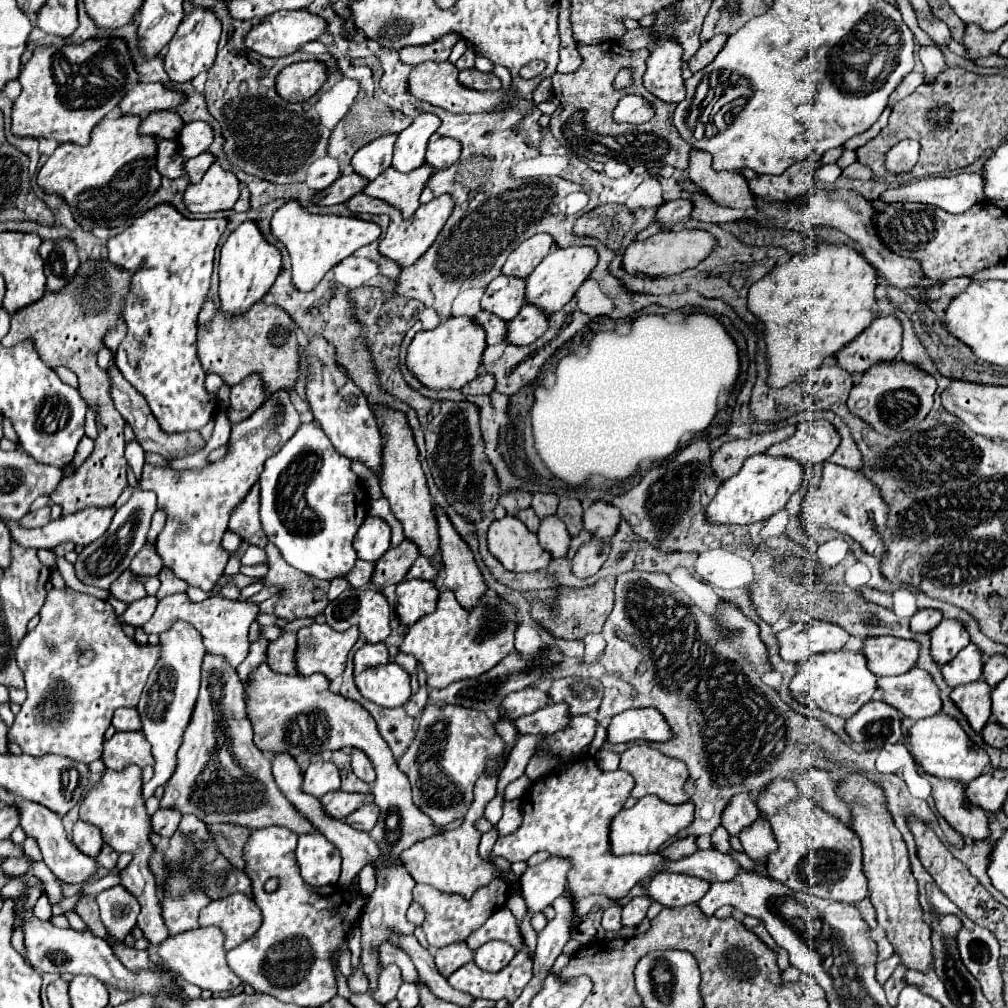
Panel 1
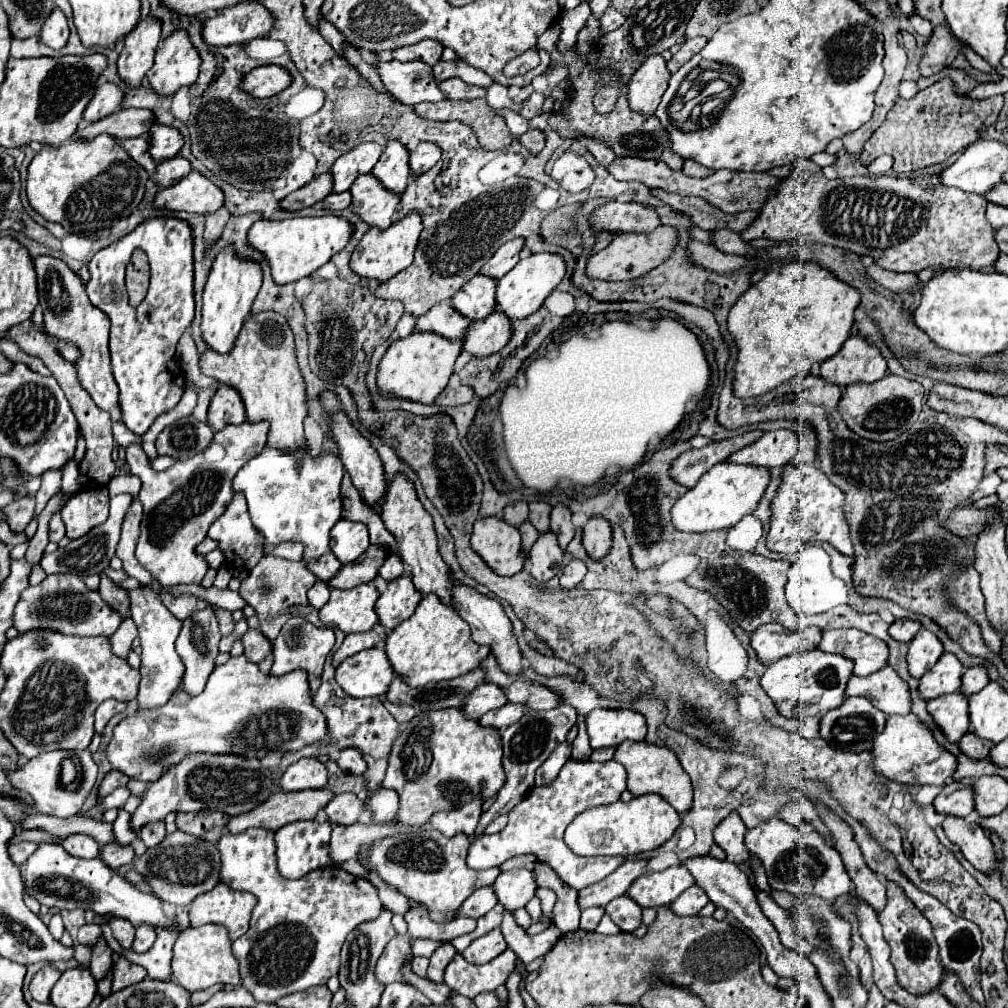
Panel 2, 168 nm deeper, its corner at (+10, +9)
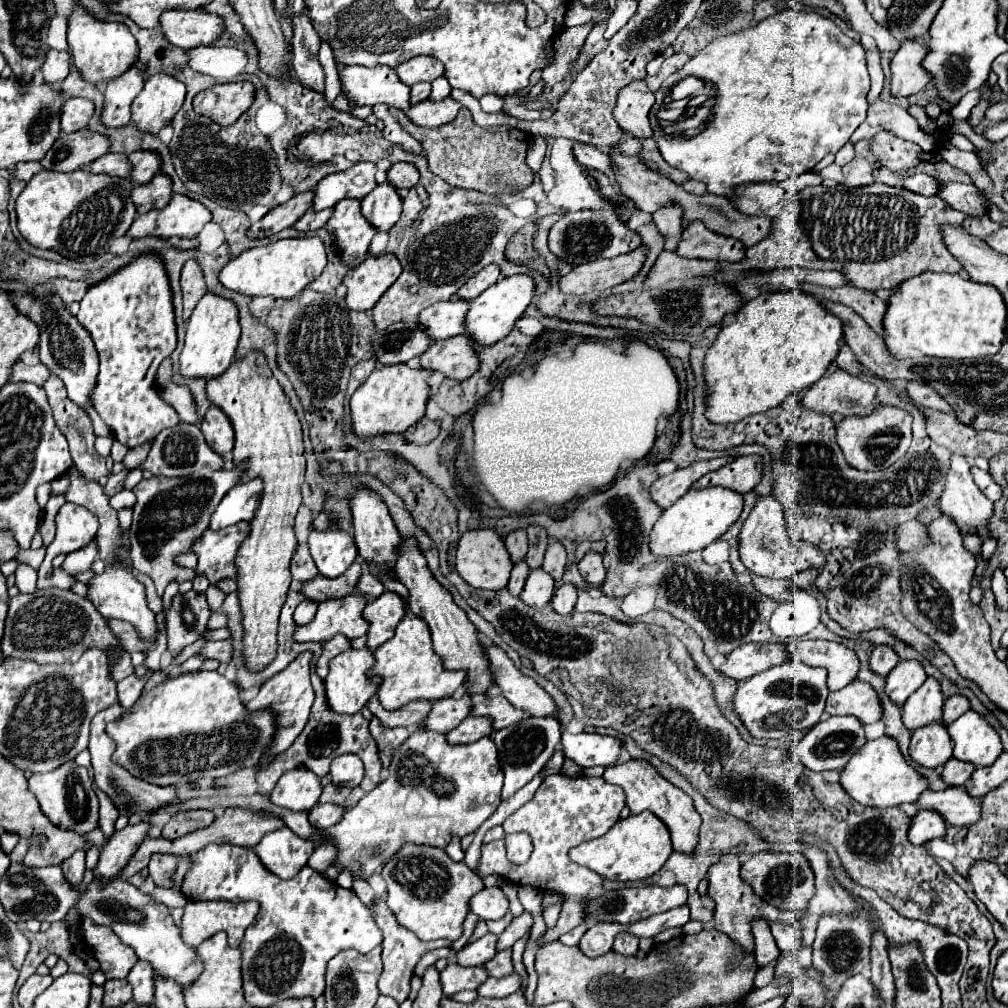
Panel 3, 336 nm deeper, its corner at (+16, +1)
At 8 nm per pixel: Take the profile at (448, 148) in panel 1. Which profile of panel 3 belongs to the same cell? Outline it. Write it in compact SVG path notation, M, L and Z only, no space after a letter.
M400 161L400 163L394 163L388 171L388 181L392 181L396 189L410 189L418 183L418 179L420 179L420 173L412 163Z

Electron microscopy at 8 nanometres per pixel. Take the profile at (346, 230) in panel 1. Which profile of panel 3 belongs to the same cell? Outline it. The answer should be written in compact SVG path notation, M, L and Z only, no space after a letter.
M296 237L296 239L278 239L264 247L254 247L238 257L234 257L222 271L220 283L228 289L240 291L244 295L260 297L274 295L276 299L292 299L302 291L310 281L314 281L326 267L326 247L318 237Z

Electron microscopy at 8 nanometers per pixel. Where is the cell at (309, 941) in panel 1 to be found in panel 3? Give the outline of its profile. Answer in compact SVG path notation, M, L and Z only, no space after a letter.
M230 843L208 845L194 855L194 867L186 873L184 895L194 901L226 899L226 901L258 901L260 910L254 923L246 929L240 943L242 951L242 987L244 999L250 1007L268 1007L280 999L290 997L318 997L326 987L326 963L340 951L358 945L360 953L372 951L382 943L382 929L376 925L372 911L358 899L352 889L342 889L322 873L304 867L296 877L284 881L272 871L266 871L252 847L238 847Z

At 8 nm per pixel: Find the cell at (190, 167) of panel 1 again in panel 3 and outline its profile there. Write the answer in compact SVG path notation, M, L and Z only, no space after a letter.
M156 173L150 183L132 189L132 201L138 213L146 213L154 207L166 207L172 197L172 177L166 173Z

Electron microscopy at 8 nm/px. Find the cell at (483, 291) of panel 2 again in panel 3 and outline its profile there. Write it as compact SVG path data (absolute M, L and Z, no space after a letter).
M452 297L448 301L440 301L424 309L418 315L418 323L426 327L426 331L432 335L434 341L448 339L452 335L460 335L466 331L464 323L466 323L468 307L470 307L470 301Z

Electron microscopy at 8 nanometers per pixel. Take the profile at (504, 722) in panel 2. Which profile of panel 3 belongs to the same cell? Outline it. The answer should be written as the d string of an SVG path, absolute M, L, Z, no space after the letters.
M470 715L468 719L464 719L464 723L460 723L460 727L452 729L446 735L446 739L448 739L448 743L474 743L486 735L492 735L492 733L494 733L492 719Z

